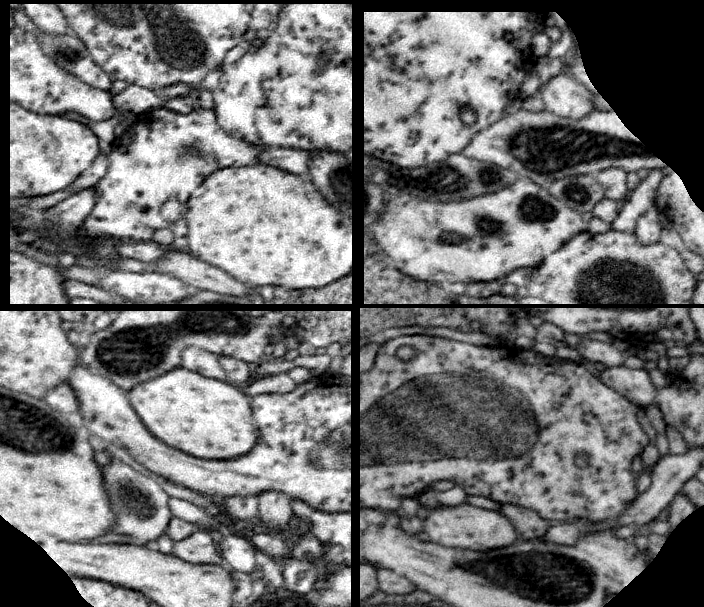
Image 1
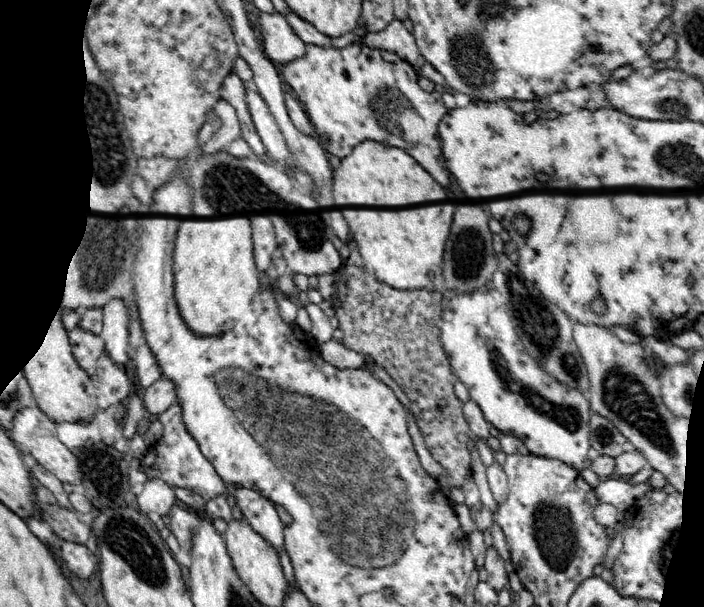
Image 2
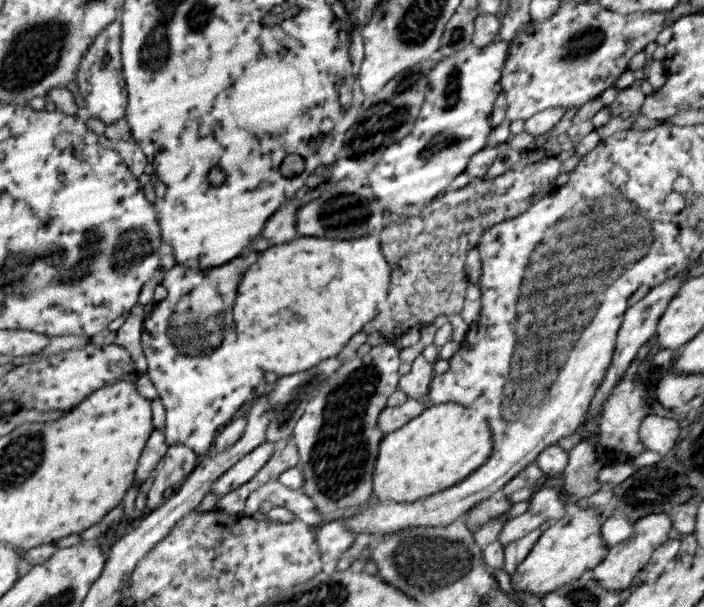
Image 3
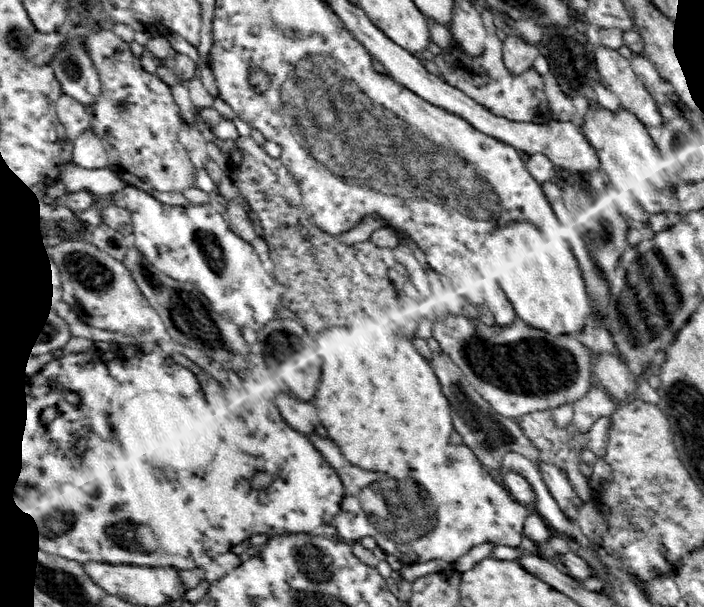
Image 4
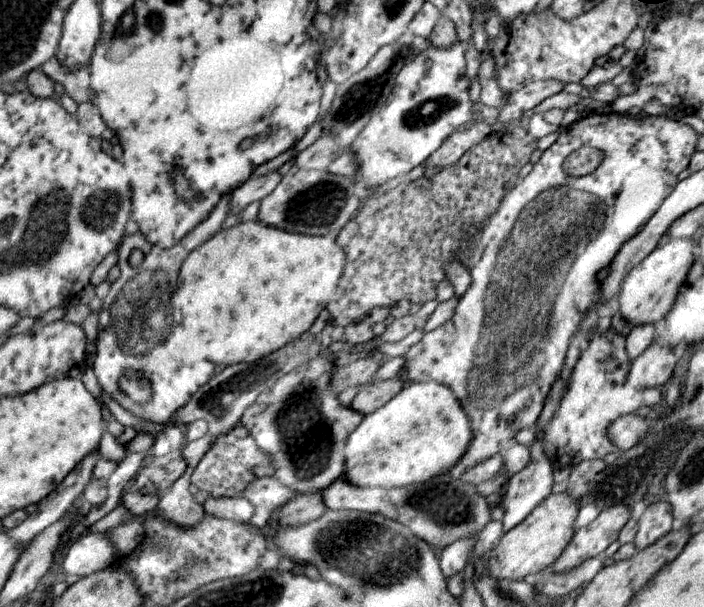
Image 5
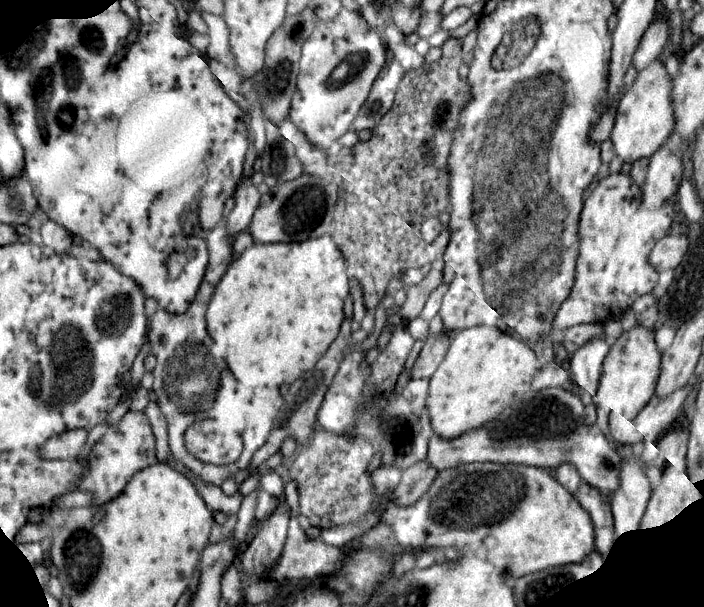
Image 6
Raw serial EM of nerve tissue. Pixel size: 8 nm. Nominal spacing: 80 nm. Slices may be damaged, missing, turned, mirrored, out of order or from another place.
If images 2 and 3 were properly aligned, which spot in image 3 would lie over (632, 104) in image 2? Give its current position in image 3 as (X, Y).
(118, 108)

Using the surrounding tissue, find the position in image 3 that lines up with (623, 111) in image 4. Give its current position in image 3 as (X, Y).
(618, 537)

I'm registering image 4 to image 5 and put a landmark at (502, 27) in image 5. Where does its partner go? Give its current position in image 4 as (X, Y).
(117, 162)

